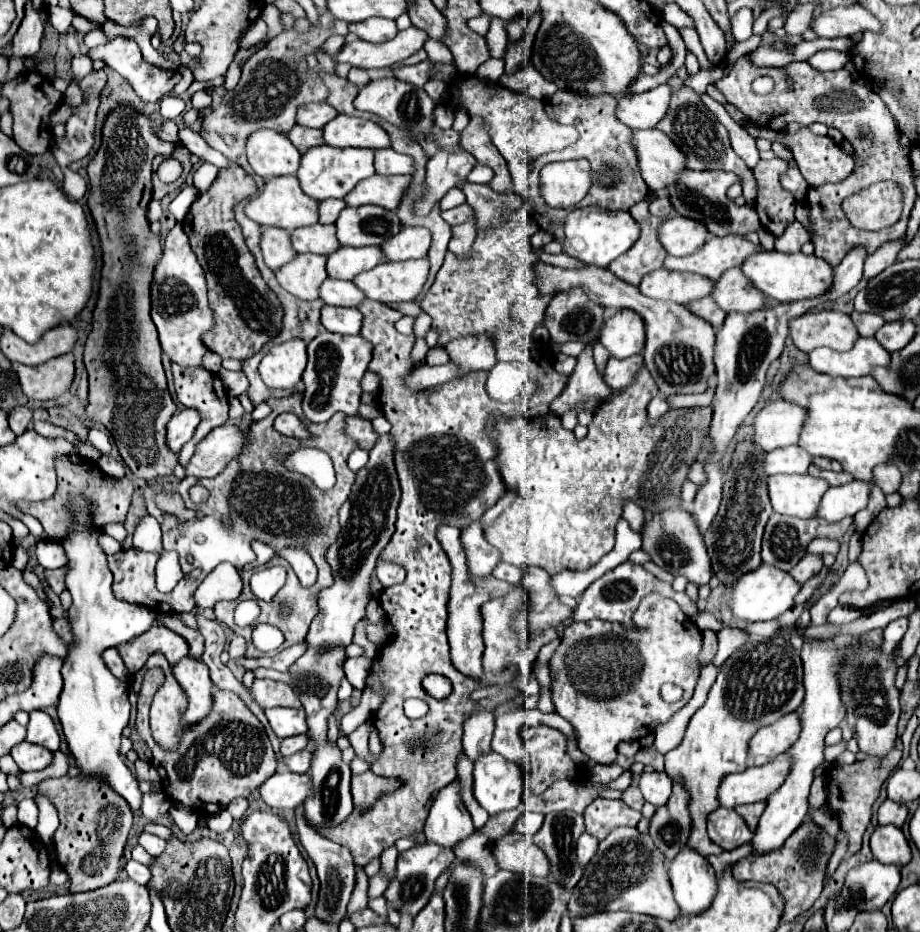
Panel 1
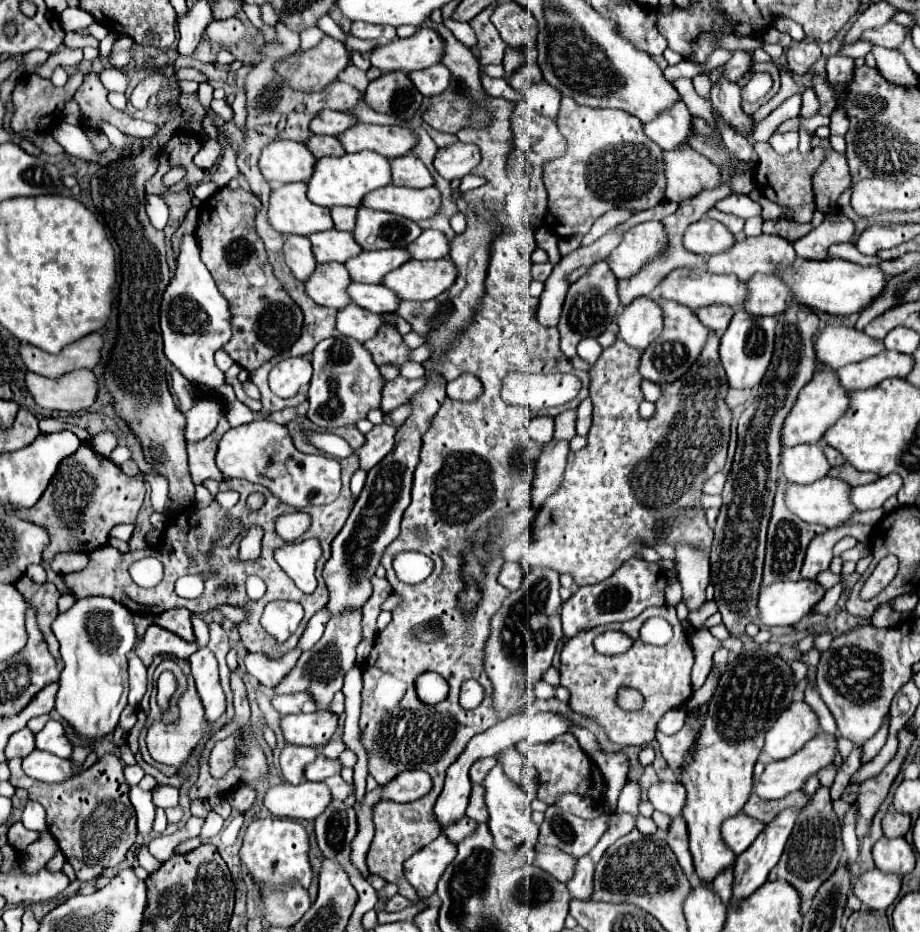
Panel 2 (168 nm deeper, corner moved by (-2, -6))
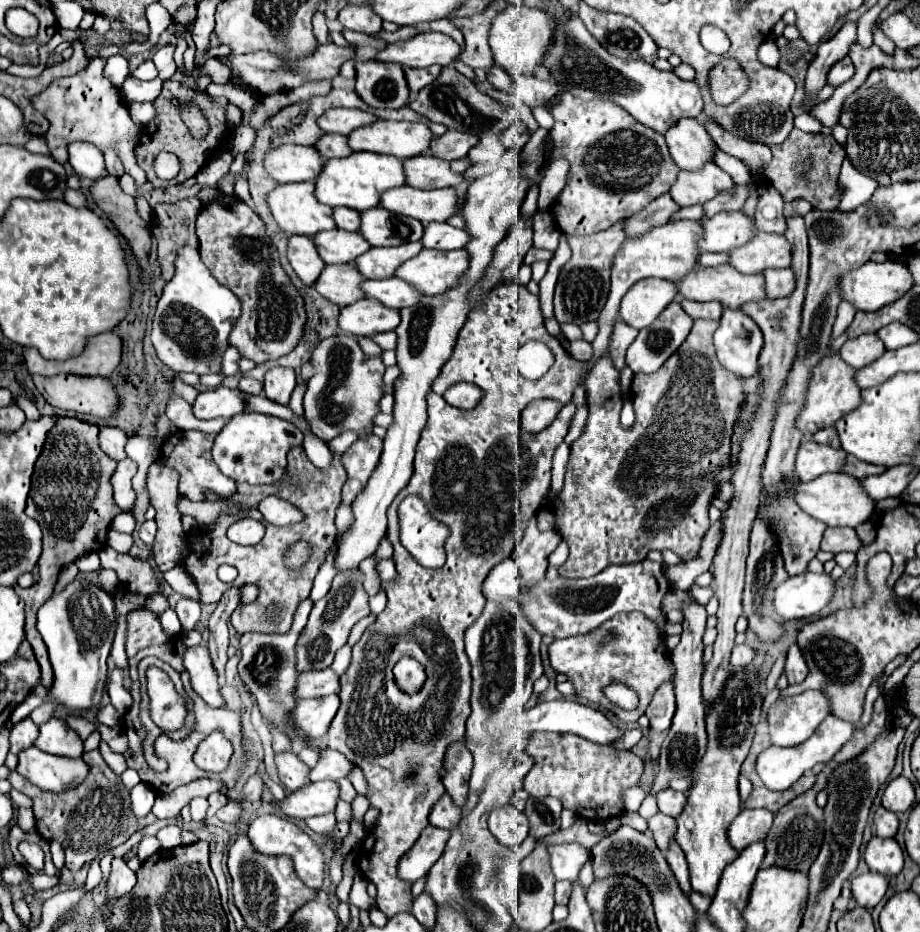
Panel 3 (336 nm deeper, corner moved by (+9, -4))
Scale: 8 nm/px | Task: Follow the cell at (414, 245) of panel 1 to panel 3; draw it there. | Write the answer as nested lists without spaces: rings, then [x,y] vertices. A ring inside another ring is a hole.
[[[448,222],[428,224],[424,228],[424,236],[422,236],[424,248],[436,248],[436,250],[464,248],[464,242],[468,242],[468,232],[454,228]]]

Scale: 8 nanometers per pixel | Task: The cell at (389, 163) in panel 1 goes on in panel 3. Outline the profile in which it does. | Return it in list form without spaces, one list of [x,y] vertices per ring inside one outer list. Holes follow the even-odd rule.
[[[416,156],[404,160],[406,184],[414,188],[444,188],[460,186],[466,182],[464,174],[458,174],[450,168],[450,162],[444,162],[436,156]]]

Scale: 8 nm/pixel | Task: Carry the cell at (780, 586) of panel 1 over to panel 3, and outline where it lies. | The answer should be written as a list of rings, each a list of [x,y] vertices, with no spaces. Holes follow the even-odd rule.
[[[804,572],[790,576],[776,588],[774,608],[784,620],[810,618],[834,598],[834,592],[836,586],[830,574]]]

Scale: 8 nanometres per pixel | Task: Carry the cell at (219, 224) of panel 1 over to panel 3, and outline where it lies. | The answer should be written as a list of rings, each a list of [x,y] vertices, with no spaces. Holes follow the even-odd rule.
[[[224,196],[220,202],[202,208],[196,234],[200,238],[202,262],[208,266],[210,274],[242,300],[242,316],[230,334],[230,344],[256,364],[292,352],[304,336],[304,298],[296,286],[292,286],[292,280],[288,280],[278,250],[266,236],[264,222],[236,196]]]

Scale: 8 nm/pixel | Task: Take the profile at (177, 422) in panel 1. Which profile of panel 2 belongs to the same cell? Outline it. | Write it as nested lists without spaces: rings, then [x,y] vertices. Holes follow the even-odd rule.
[[[197,400],[197,404],[185,412],[185,420],[187,420],[185,440],[195,442],[207,438],[217,426],[221,410],[223,410],[221,404],[215,404],[211,400]]]

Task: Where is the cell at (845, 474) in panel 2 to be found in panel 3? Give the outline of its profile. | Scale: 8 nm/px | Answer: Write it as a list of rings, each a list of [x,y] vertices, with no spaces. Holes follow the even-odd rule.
[[[852,454],[846,458],[846,466],[844,466],[844,472],[854,476],[854,478],[866,478],[866,476],[872,476],[872,474],[882,474],[886,468],[884,466],[872,466],[868,462],[860,462],[856,458],[852,458]]]

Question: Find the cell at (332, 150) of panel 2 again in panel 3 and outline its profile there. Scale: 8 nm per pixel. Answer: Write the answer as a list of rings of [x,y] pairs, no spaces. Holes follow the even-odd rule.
[[[322,134],[322,138],[316,142],[316,148],[324,160],[346,158],[354,152],[348,146],[348,136],[342,136],[342,134]]]

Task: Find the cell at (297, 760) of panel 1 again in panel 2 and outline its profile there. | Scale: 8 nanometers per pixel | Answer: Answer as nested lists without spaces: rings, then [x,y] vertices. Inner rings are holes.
[[[319,754],[315,758],[315,762],[311,762],[307,768],[305,768],[305,778],[311,780],[311,782],[323,782],[327,780],[329,776],[333,776],[335,772],[341,772],[341,762],[339,760],[329,760],[325,758],[323,754]]]

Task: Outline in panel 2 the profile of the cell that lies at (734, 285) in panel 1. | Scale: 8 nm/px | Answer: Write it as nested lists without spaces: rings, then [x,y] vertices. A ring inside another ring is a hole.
[[[755,274],[747,280],[747,300],[743,308],[751,316],[779,316],[787,308],[787,286],[773,274]]]

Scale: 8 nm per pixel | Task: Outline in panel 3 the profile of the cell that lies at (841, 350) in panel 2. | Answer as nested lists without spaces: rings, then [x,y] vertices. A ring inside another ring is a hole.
[[[864,334],[854,340],[846,340],[844,346],[840,348],[840,356],[844,358],[844,362],[856,370],[868,366],[884,352],[886,352],[886,346],[884,342],[880,342],[878,334]]]

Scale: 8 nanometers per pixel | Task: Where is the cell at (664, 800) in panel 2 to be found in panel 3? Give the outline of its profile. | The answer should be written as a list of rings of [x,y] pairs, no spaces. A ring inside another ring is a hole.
[[[666,788],[666,790],[658,792],[656,800],[658,800],[660,812],[664,812],[664,814],[668,814],[672,818],[676,818],[686,806],[686,794],[684,792],[676,792],[672,788]]]

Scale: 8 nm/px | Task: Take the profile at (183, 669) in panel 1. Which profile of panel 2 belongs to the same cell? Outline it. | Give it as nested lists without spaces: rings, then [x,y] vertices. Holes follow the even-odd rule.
[[[199,648],[189,656],[189,664],[199,698],[205,706],[205,718],[207,722],[215,722],[225,712],[225,694],[219,684],[217,660],[209,648]]]

